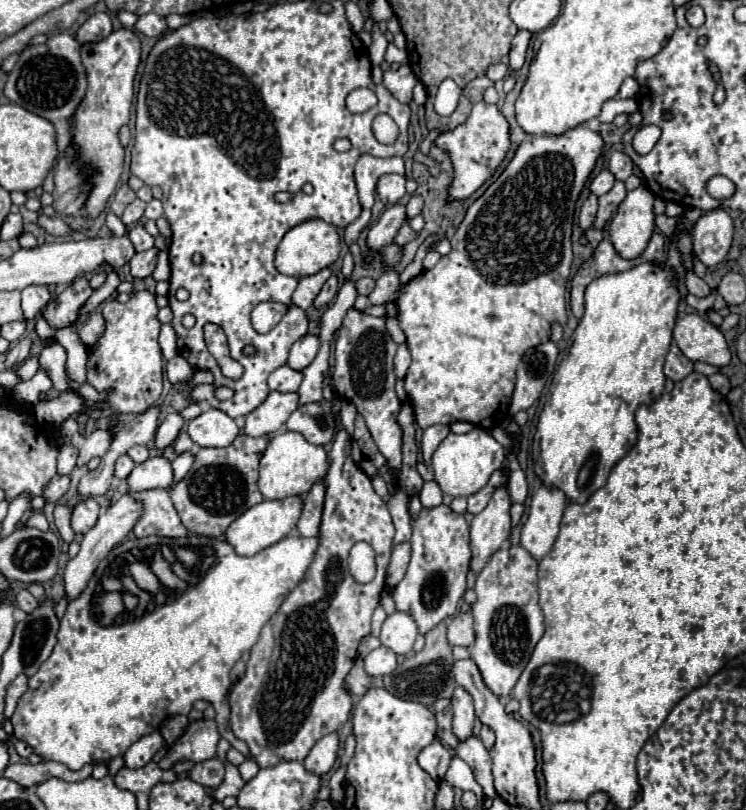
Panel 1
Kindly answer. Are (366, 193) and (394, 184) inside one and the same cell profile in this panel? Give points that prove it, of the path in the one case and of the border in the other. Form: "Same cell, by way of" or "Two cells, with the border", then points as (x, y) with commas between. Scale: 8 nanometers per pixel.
Two cells, with the border (377, 196), (376, 187), (377, 182), (379, 181), (379, 178), (381, 178), (381, 176), (384, 176), (385, 174), (395, 173), (403, 175), (405, 177)

